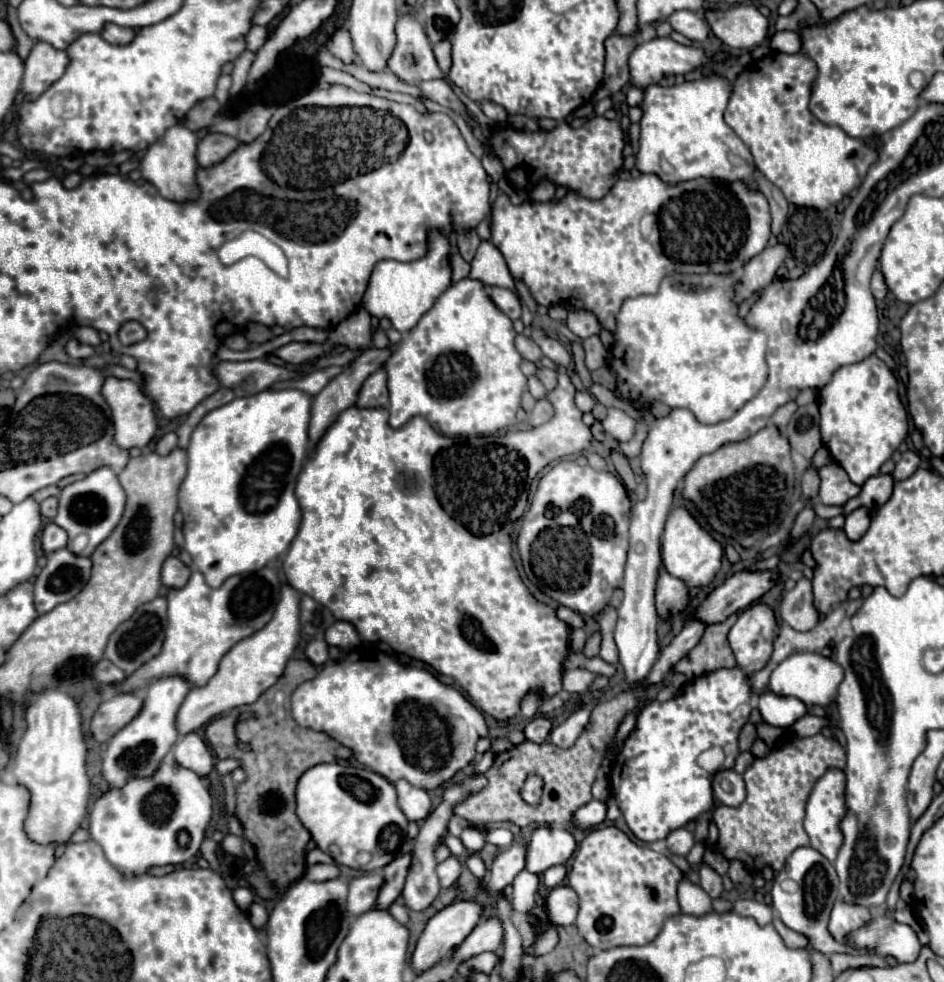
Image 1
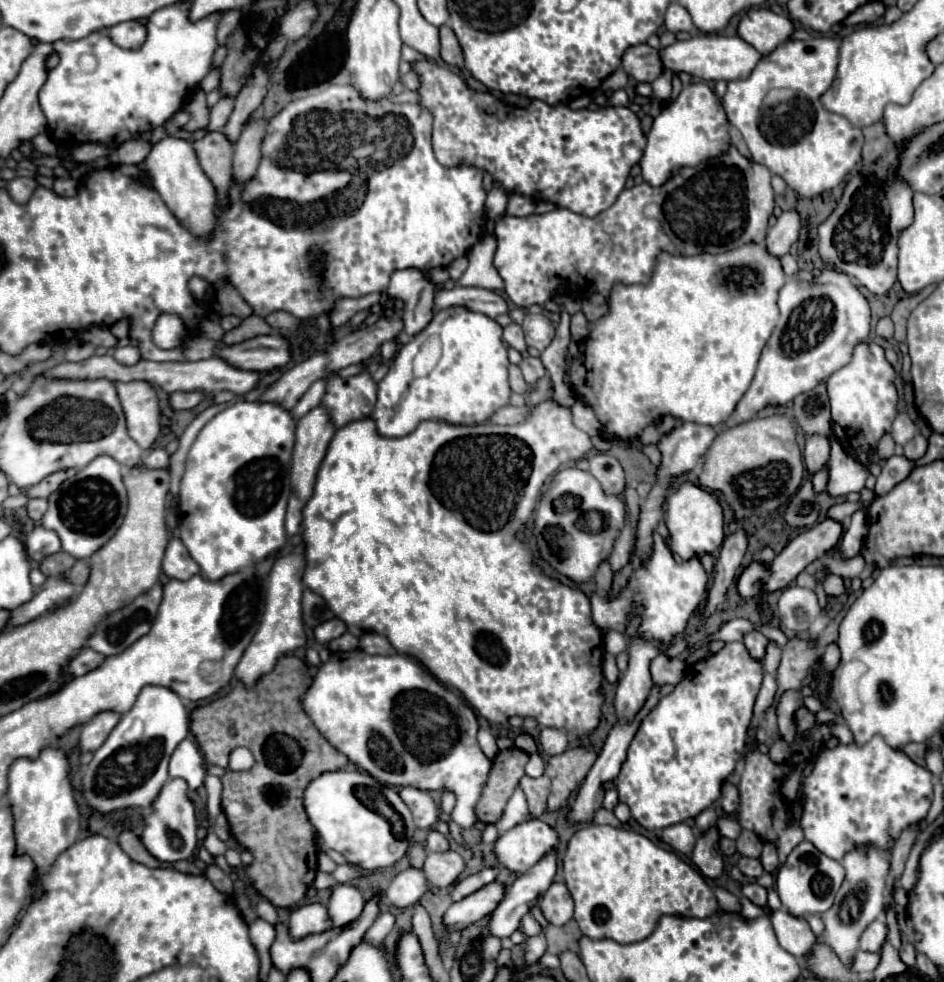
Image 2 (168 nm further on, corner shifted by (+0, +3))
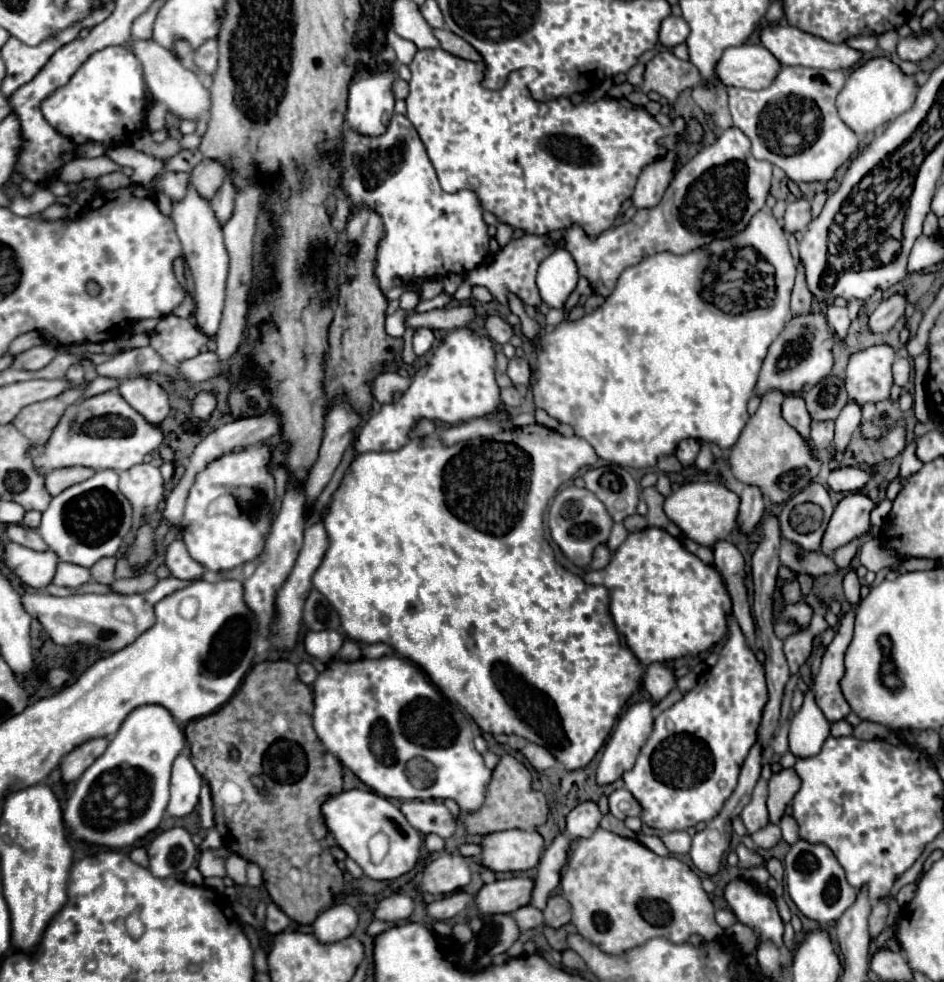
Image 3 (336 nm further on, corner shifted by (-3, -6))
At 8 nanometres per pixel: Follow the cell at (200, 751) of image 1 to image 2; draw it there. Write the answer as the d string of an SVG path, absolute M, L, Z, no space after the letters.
M184 739L176 747L176 751L170 759L170 777L184 779L188 783L190 791L196 791L204 783L206 771L204 771L202 755L198 751L198 745L192 739Z

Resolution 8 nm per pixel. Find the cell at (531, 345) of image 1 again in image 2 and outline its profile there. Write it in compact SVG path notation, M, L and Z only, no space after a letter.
M510 323L510 325L506 325L506 327L504 327L504 331L502 331L502 337L504 337L504 341L506 341L510 347L518 349L520 353L524 353L524 351L526 351L524 333L522 333L520 325L516 325L516 323Z

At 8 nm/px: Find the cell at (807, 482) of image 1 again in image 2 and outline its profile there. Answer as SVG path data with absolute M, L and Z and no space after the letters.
M810 435L806 439L806 447L804 447L804 461L806 461L808 473L814 475L822 465L828 463L828 457L830 457L828 437L824 437L824 435Z

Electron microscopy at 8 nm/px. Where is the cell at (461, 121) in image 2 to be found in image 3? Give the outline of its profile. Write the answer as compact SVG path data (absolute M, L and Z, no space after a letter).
M441 48L419 50L409 68L411 92L405 100L407 118L427 148L441 188L445 192L463 188L477 192L485 210L513 228L523 228L527 234L549 234L575 222L595 238L613 226L621 204L633 194L641 170L663 156L657 140L665 136L665 130L641 106L633 106L625 98L601 98L593 104L581 102L579 106L569 104L567 98L537 102L527 90L527 83L538 75L531 68L514 71L501 90L487 90L481 86L481 62L455 58Z

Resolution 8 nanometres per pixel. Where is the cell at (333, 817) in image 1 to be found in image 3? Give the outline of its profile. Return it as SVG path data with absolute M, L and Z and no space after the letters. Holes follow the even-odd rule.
M343 790L337 796L329 796L321 806L321 816L327 826L327 830L333 834L335 842L345 850L345 854L355 860L365 876L373 880L395 880L401 874L415 868L419 860L419 848L421 848L421 834L413 830L413 826L407 824L407 818L401 814L401 810L387 800L385 796L379 796L371 790ZM375 832L387 832L391 840L391 850L385 856L381 864L373 864L369 858L367 842Z

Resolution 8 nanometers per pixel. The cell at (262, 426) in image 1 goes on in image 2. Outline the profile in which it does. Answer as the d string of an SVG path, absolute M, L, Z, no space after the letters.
M238 401L212 417L192 443L186 459L186 471L180 481L178 525L180 539L202 573L218 581L228 573L250 567L286 543L284 515L290 495L290 457L294 447L296 421L280 405Z

